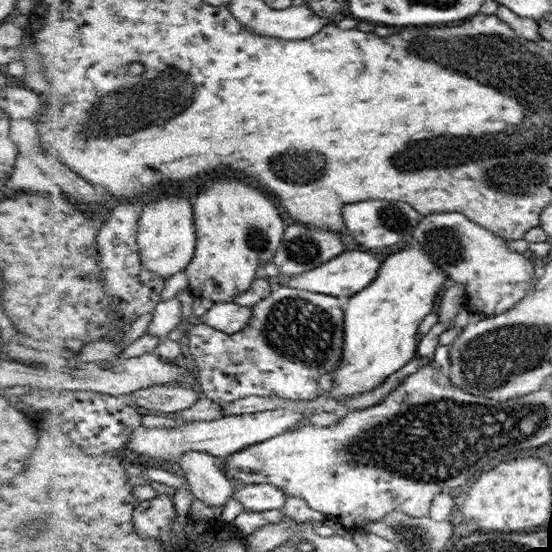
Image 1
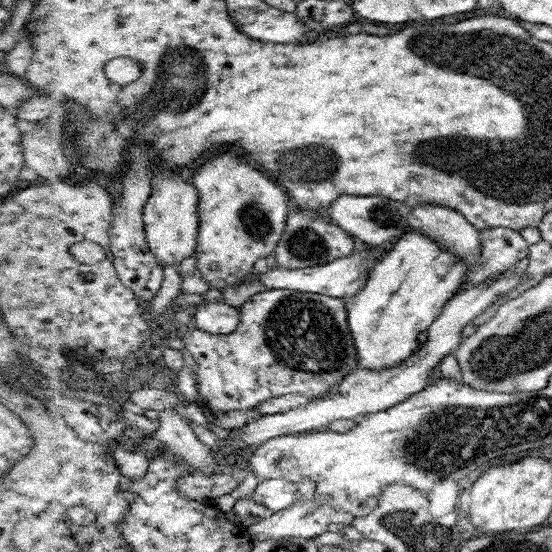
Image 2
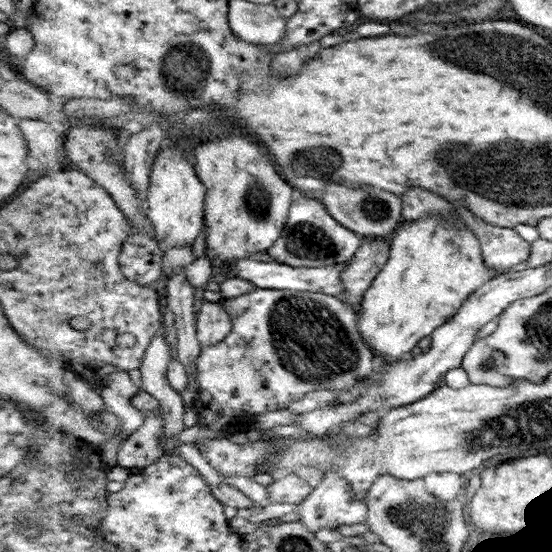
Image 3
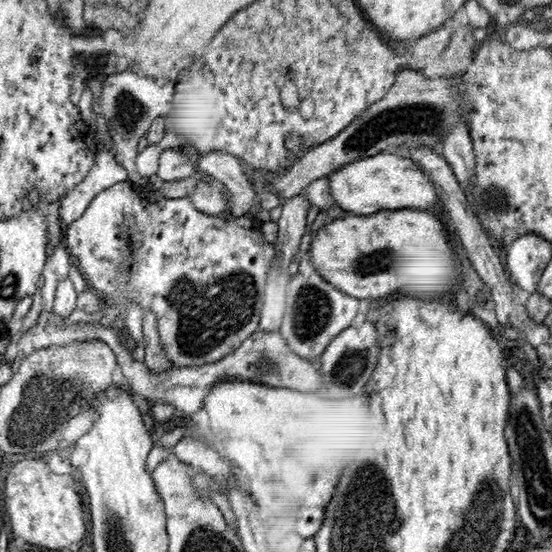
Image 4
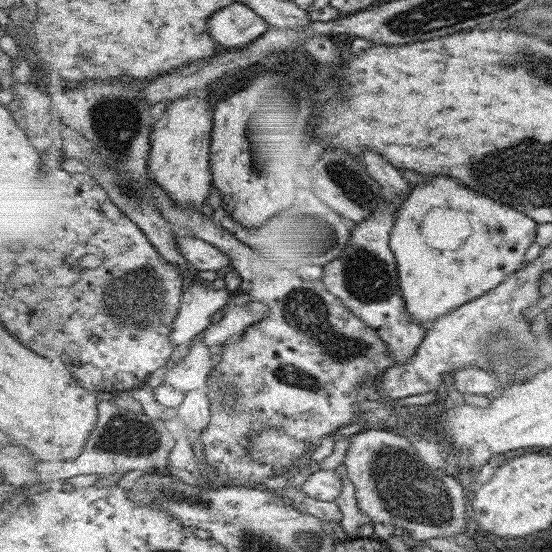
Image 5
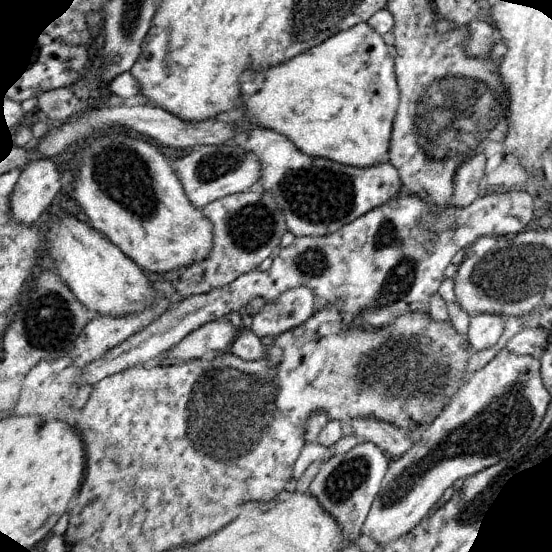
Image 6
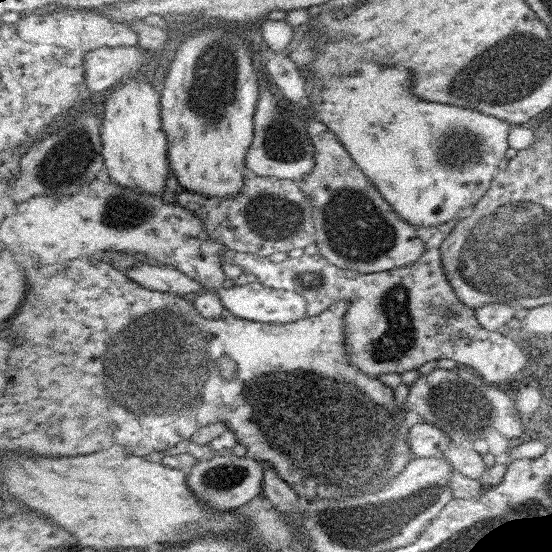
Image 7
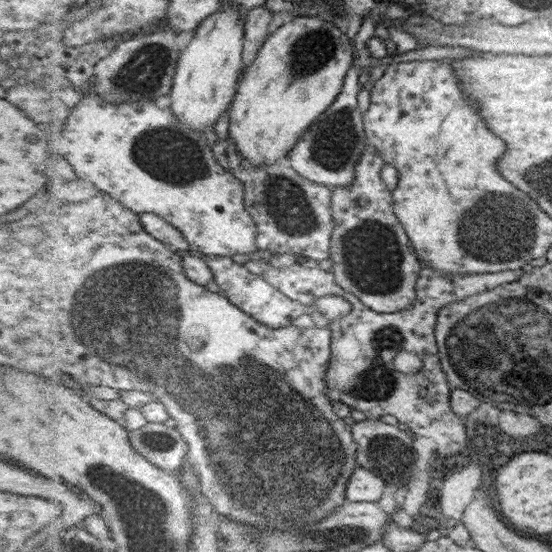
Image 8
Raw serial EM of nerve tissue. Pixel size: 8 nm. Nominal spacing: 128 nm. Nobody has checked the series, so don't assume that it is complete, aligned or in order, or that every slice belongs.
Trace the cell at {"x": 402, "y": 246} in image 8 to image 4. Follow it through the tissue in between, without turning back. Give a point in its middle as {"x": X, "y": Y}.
{"x": 264, "y": 360}

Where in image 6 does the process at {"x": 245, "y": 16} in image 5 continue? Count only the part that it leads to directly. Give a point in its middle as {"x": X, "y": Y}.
{"x": 39, "y": 182}

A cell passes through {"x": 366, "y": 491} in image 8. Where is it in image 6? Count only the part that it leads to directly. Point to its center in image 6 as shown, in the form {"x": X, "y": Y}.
{"x": 486, "y": 331}

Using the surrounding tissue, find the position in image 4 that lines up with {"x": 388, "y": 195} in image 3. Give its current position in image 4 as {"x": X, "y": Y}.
{"x": 351, "y": 392}

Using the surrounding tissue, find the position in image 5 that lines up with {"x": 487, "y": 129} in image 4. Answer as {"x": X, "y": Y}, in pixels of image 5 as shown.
{"x": 118, "y": 73}

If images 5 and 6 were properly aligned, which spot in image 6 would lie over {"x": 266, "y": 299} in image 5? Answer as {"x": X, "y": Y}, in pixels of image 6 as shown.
{"x": 291, "y": 296}

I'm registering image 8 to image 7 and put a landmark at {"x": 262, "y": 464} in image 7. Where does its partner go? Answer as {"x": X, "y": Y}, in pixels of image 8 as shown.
{"x": 189, "y": 443}

